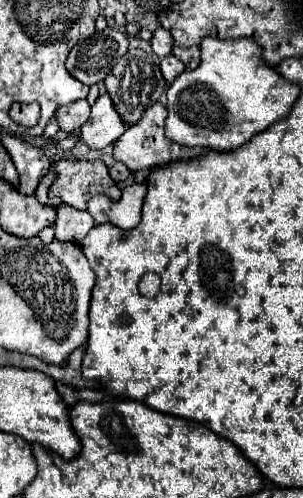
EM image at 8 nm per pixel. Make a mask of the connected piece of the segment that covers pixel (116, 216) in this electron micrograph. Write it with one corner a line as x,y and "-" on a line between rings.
133,184
123,190
121,200
107,196
93,196
89,200
89,214
97,224
111,222
123,230
131,230
141,220
141,204
145,198
145,184

